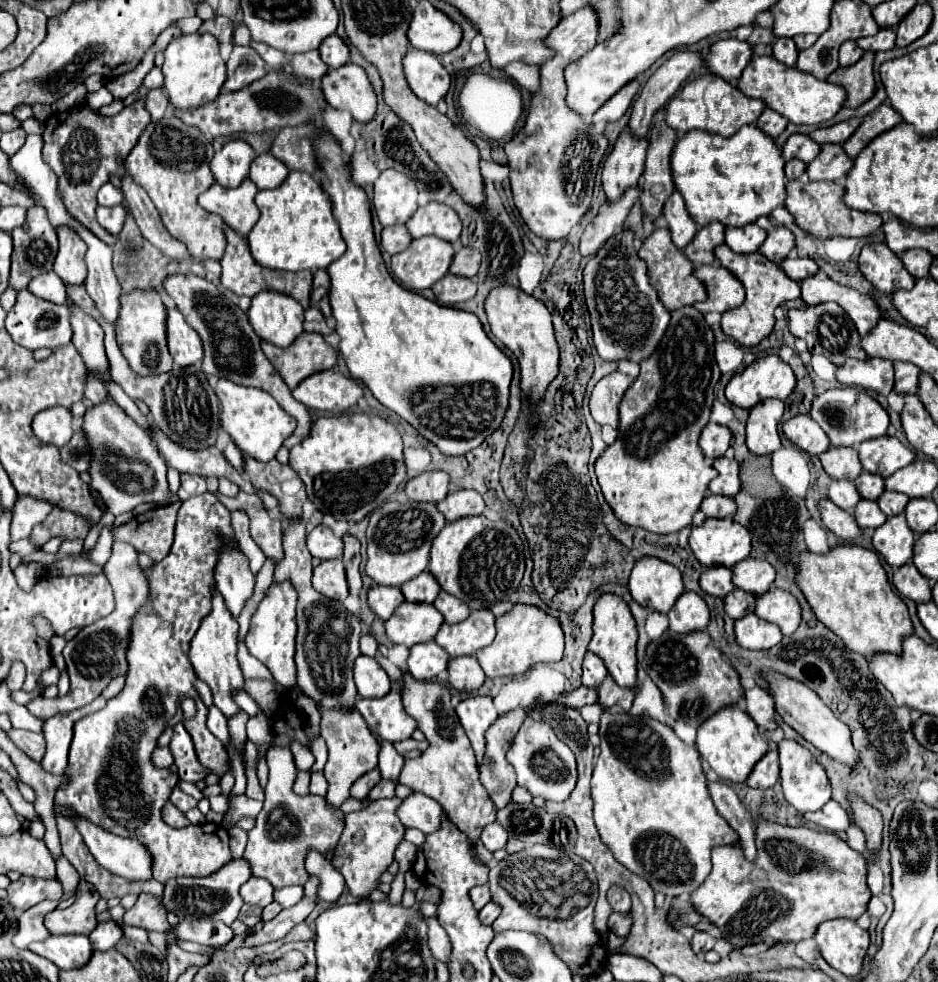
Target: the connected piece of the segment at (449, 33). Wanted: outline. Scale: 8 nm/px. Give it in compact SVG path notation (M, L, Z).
M419 1L407 31L409 43L421 51L443 55L459 47L463 31L429 1Z

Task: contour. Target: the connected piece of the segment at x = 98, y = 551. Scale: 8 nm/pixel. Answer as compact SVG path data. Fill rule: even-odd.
M105 527L101 531L95 547L91 551L87 551L87 559L103 567L109 561L109 557L111 557L111 539L113 539L111 537L111 527Z

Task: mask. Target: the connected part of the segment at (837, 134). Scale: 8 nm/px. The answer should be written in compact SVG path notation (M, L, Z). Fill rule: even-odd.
M853 117L853 119L841 121L841 123L829 125L829 127L815 129L815 131L811 133L811 139L817 141L819 145L825 145L825 143L845 143L845 141L855 133L855 129L857 129L859 125L861 125L861 119L859 119L859 117Z

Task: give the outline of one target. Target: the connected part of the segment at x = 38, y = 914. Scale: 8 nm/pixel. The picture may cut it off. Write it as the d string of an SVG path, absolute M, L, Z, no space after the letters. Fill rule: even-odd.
M41 901L39 905L27 909L21 917L19 917L19 931L13 937L13 943L19 949L27 949L31 941L45 941L51 933L45 927L45 915L51 913L53 909L57 909L59 901Z

